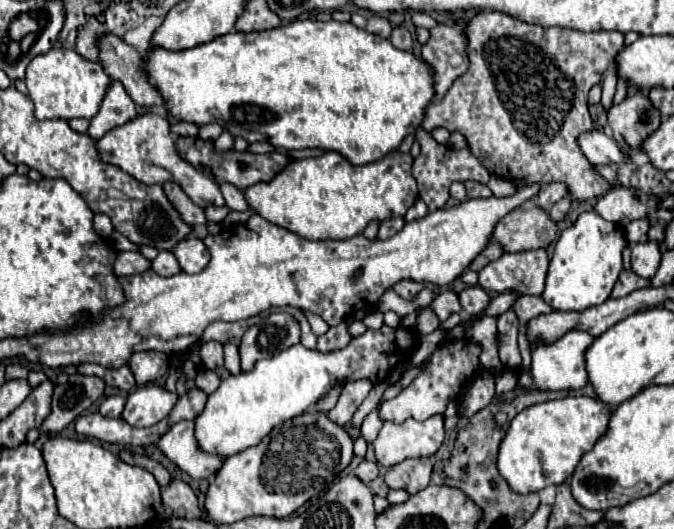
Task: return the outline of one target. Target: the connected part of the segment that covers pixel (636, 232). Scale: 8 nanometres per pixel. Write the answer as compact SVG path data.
M648 218L634 220L634 222L628 224L628 228L626 228L626 240L630 242L630 246L636 244L636 242L640 242L640 238L642 238L642 242L648 240L648 236L646 236L646 232L648 232L648 224L650 224Z

